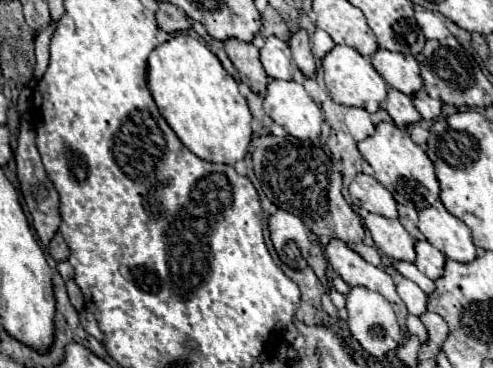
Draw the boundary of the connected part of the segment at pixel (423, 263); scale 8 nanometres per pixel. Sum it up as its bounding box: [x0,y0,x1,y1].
[415,241,445,279]

